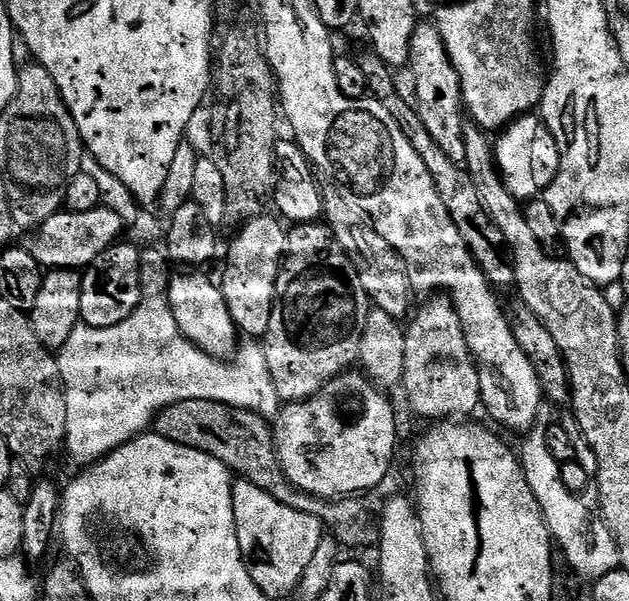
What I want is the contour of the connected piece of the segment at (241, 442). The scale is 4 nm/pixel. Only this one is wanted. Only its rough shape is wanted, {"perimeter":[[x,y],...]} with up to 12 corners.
{"perimeter":[[197,397],[154,431],[318,517],[345,548],[375,548],[385,500],[295,487],[265,416]]}

